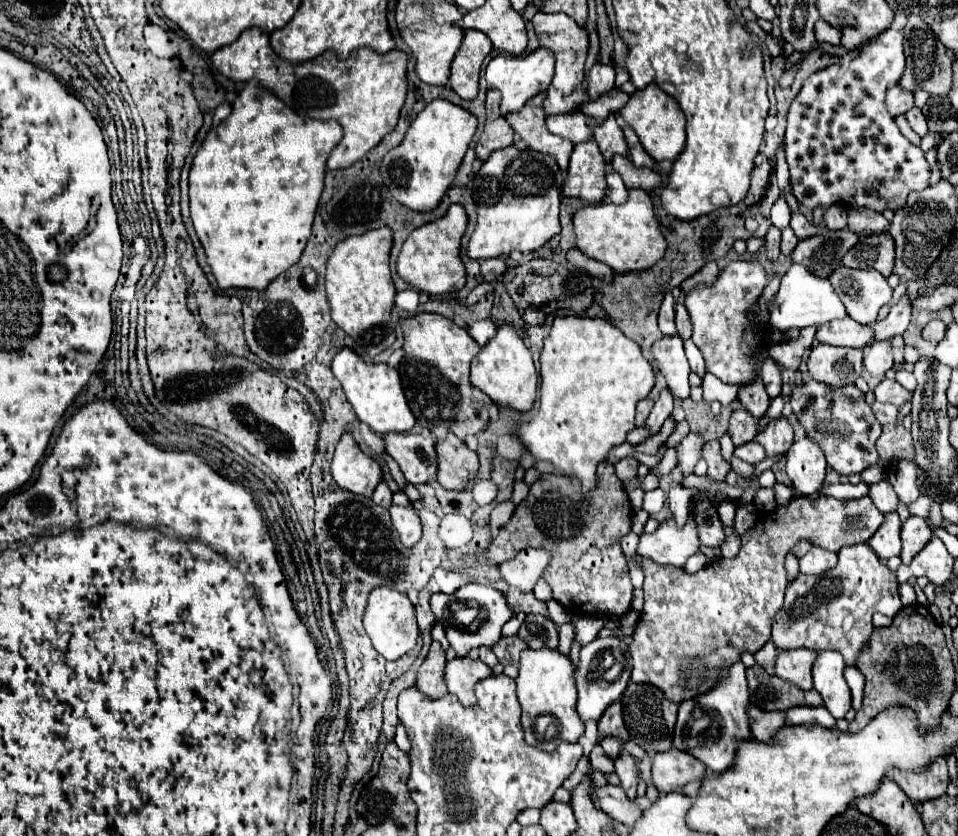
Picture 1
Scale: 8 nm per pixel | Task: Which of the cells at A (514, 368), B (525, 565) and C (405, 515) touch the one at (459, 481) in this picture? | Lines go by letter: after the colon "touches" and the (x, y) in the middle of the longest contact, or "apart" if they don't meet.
A: apart
B: apart
C: apart

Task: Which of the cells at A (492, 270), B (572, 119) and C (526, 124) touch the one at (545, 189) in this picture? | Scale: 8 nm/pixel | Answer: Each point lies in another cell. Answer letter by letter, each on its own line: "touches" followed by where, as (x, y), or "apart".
A: touches (489, 257)
B: apart
C: touches (547, 154)

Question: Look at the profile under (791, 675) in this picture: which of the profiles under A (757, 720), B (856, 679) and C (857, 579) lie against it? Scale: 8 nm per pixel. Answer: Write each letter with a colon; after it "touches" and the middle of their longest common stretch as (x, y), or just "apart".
A: apart
B: apart
C: touches (797, 648)

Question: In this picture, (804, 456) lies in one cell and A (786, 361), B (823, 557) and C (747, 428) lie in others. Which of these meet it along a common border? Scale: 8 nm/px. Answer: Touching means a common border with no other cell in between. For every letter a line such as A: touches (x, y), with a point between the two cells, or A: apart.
A: apart
B: apart
C: apart

